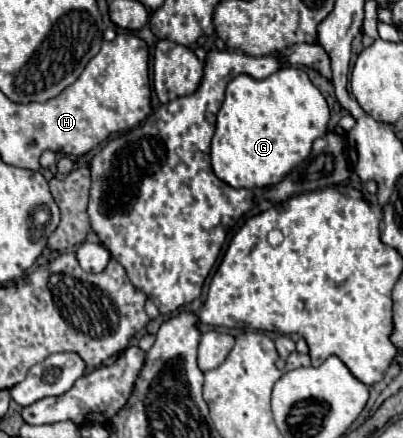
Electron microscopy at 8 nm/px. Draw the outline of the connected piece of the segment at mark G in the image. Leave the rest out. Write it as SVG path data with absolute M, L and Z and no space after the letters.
M284 66L264 80L236 76L220 106L212 138L212 170L232 188L270 188L280 184L306 156L312 142L326 136L330 110L306 72Z

